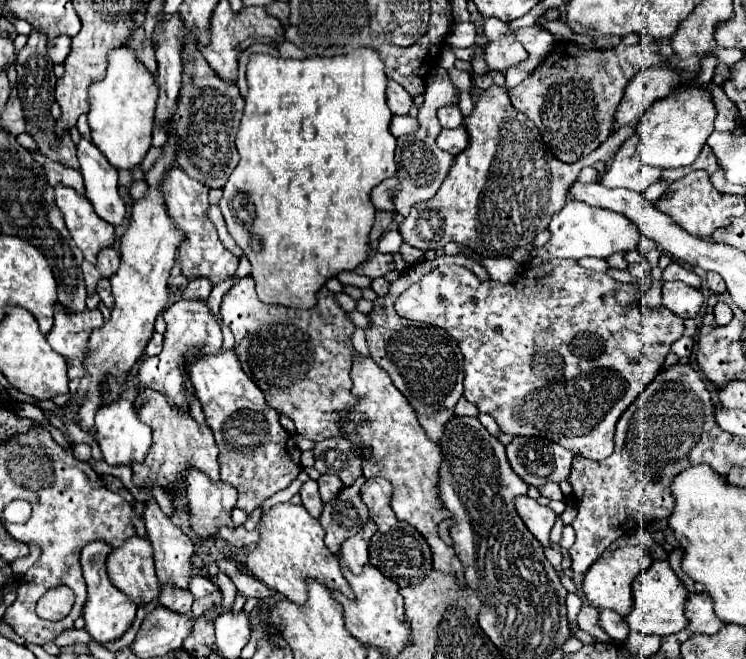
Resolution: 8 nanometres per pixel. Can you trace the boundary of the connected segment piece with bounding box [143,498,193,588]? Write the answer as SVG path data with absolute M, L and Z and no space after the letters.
M155 498L145 500L143 522L145 522L145 528L147 528L147 538L153 546L153 558L155 558L159 582L167 582L167 584L173 584L173 586L187 588L187 582L191 578L191 560L189 558L193 554L193 542L161 512Z

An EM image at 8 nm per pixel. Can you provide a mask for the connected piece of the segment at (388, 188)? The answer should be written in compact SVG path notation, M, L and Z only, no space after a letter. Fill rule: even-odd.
M383 180L371 190L371 202L375 210L393 212L393 190L397 188L397 180Z

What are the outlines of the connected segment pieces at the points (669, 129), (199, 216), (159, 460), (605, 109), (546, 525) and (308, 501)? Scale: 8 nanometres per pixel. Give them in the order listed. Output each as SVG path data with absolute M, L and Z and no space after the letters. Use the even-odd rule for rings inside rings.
M683 88L675 94L669 94L653 102L645 110L637 126L639 152L641 152L643 162L655 168L663 168L663 170L689 166L691 162L695 162L703 144L713 132L715 114L717 114L715 106L709 94L705 92L705 88Z
M173 166L171 170L167 170L159 182L159 190L165 198L167 210L171 220L175 222L175 226L183 232L183 242L179 244L179 256L181 256L181 272L191 280L197 276L205 276L209 278L213 284L229 278L235 274L239 258L233 256L217 238L217 230L211 224L211 220L207 218L207 192L209 188L193 178L189 178L179 166Z
M139 388L137 392L143 394L143 398L145 398L145 402L139 406L139 416L151 426L151 430L153 430L153 442L151 442L151 446L147 450L145 460L131 464L131 468L133 468L133 482L139 484L139 486L145 486L145 488L149 488L149 486L163 486L163 488L167 488L167 486L175 484L175 478L181 472L185 476L185 470L189 466L195 466L195 468L203 470L211 480L219 480L219 464L217 464L219 450L215 446L211 428L207 424L197 424L195 418L189 414L189 410L181 410L179 406L171 406L167 402L167 396L163 396L161 392L155 392L151 388Z
M557 42L553 52L547 54L547 58L533 70L533 74L529 74L515 88L505 86L505 76L501 72L491 72L491 68L487 68L487 76L493 78L495 86L507 90L515 110L523 112L539 128L543 142L551 148L551 152L561 162L577 162L577 160L585 158L587 154L591 154L595 148L599 148L611 134L613 124L615 124L617 106L623 98L627 84L635 78L635 74L645 68L659 66L659 64L667 64L667 58L659 50L653 50L653 48L641 46L641 44L633 44L633 46L619 44L609 50L585 50L573 42Z
M519 496L515 498L515 508L519 512L519 516L523 518L525 526L529 528L529 532L545 546L551 548L551 540L549 540L549 532L557 520L557 514L547 508L547 506L539 506L537 500L531 500L529 496Z
M307 480L303 486L301 486L301 498L303 498L303 506L309 510L311 516L319 518L321 514L321 508L323 508L323 502L319 498L319 492L317 492L317 482L315 480Z

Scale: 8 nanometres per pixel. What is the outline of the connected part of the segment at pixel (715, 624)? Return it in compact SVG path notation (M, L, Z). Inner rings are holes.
M705 592L689 596L689 600L685 604L685 616L689 620L687 630L691 630L691 632L711 636L711 634L717 634L723 626L723 622L715 616L711 596L707 596Z

